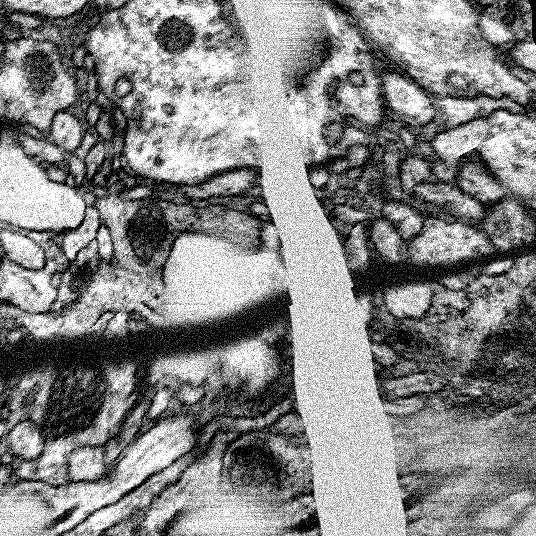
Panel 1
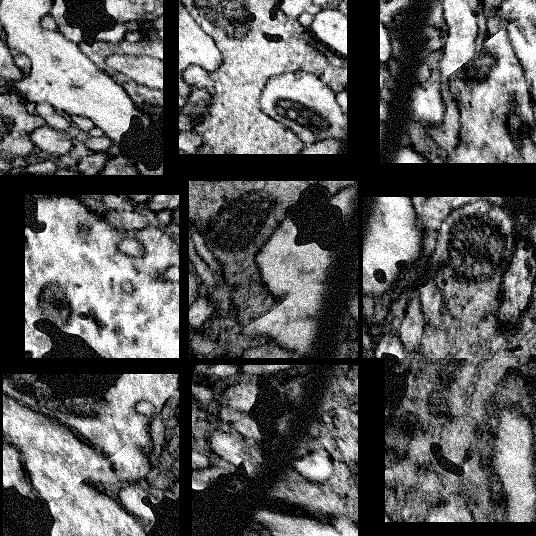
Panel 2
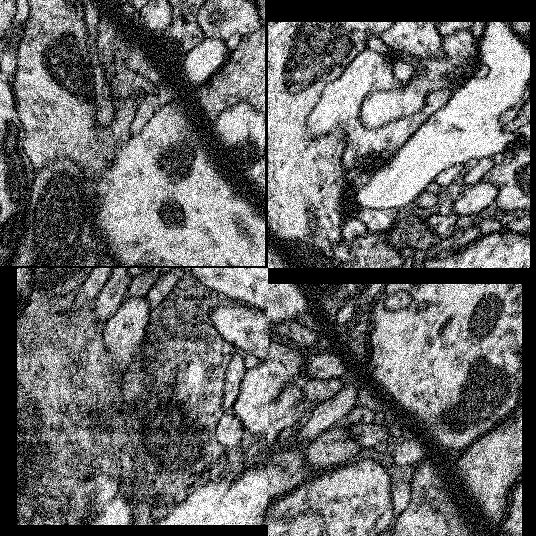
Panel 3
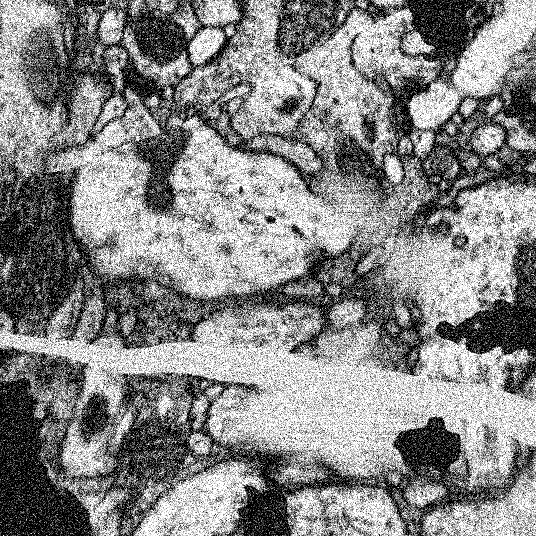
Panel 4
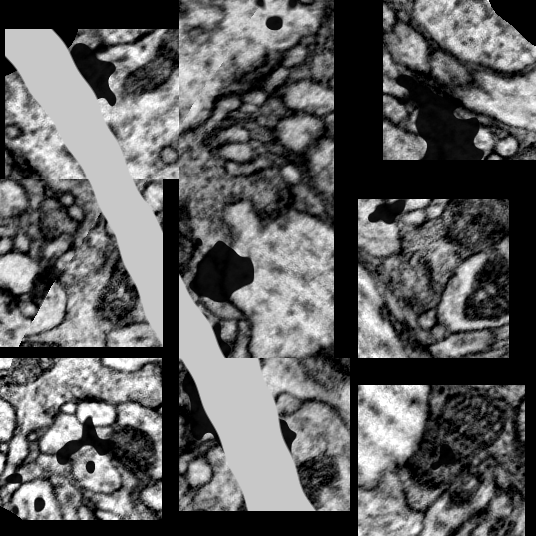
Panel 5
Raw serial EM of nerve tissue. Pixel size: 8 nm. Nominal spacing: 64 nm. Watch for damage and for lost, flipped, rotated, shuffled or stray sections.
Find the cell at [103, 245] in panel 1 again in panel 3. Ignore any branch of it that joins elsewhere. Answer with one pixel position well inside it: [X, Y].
[354, 229]

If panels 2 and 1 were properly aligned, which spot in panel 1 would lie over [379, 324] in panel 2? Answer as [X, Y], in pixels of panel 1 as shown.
[402, 377]

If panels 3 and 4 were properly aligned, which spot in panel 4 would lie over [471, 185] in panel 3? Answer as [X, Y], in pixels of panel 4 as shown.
[486, 125]

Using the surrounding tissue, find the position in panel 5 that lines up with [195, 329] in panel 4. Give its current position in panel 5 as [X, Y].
[394, 261]

